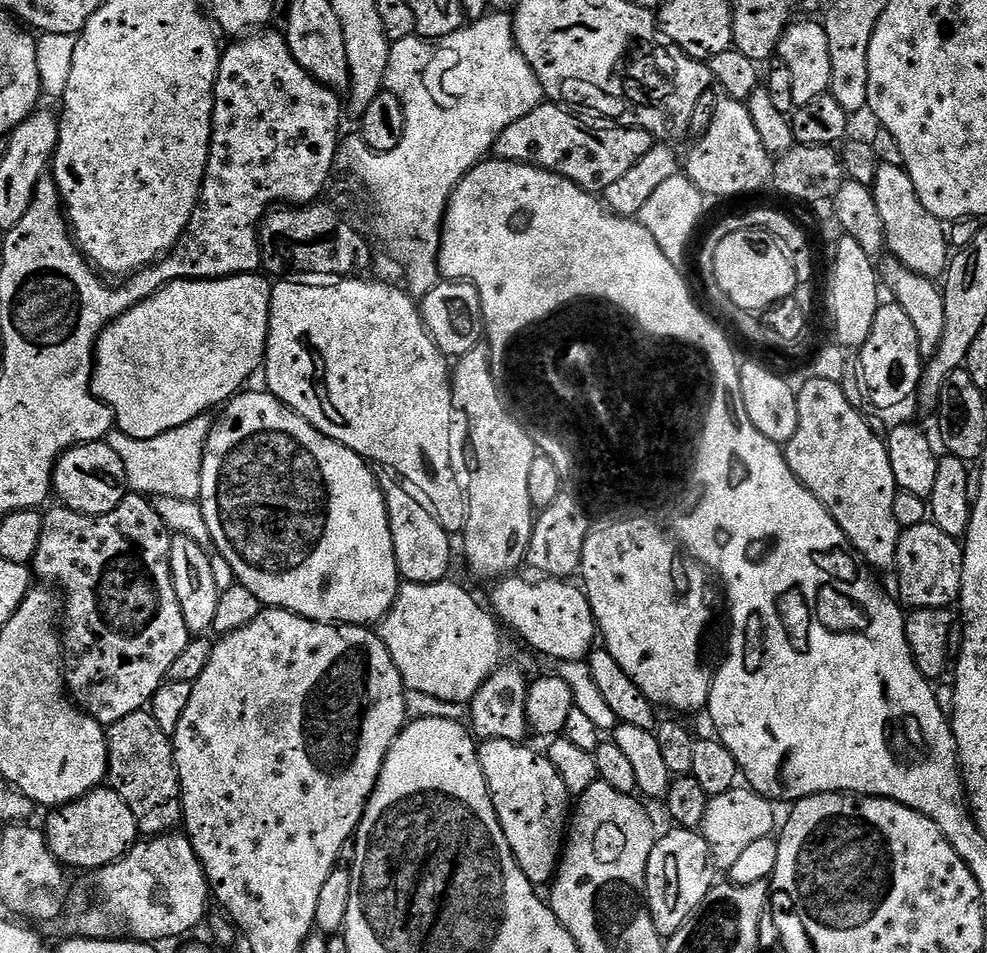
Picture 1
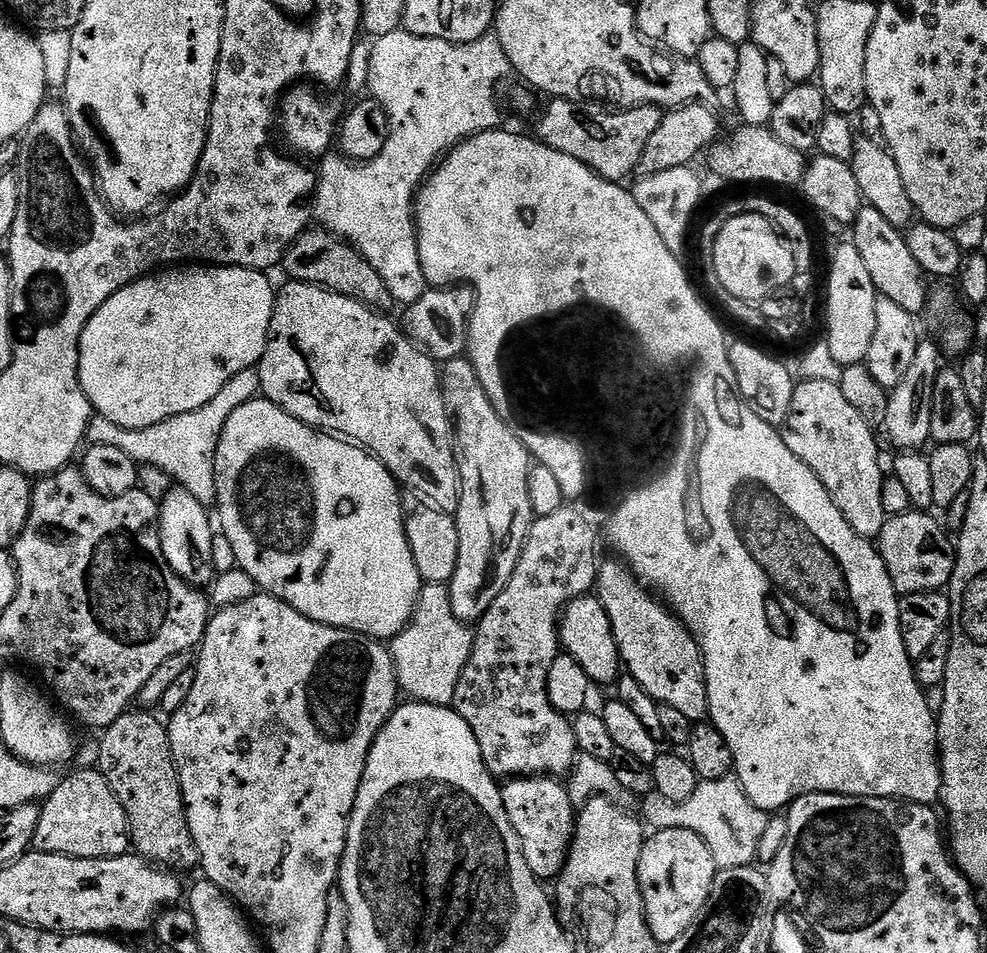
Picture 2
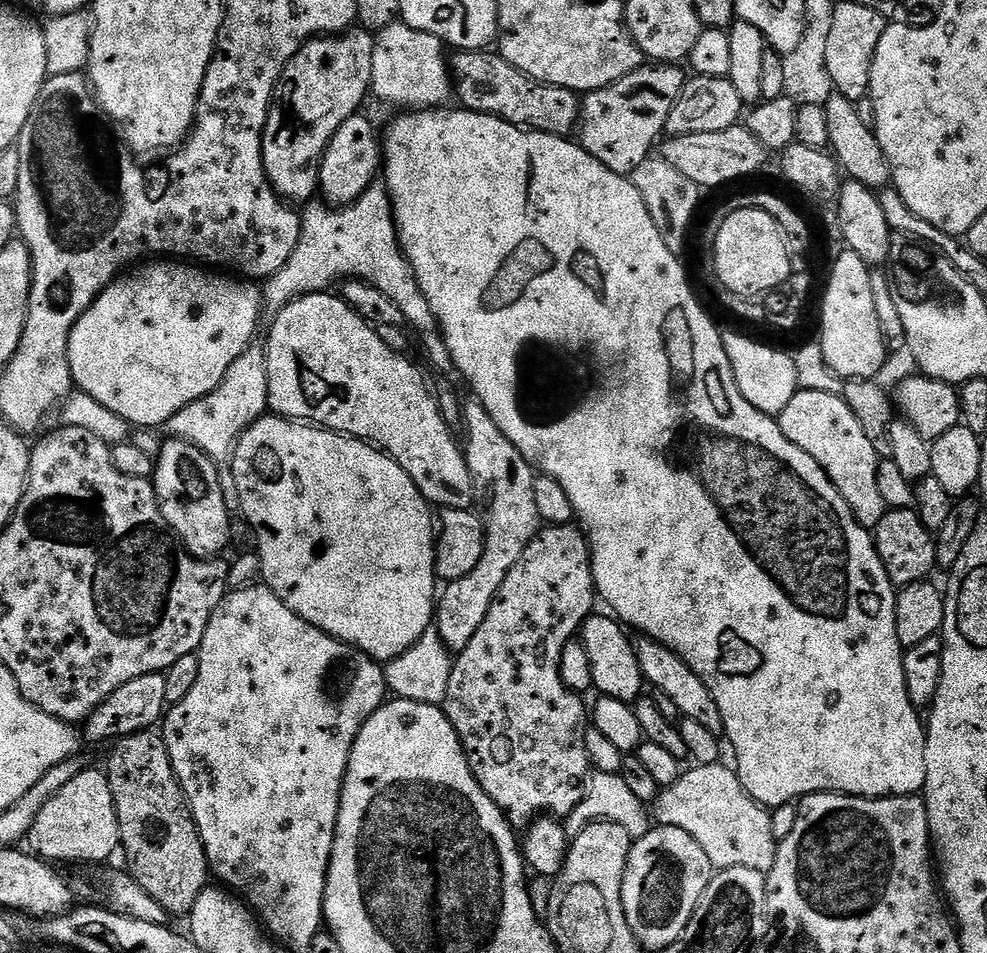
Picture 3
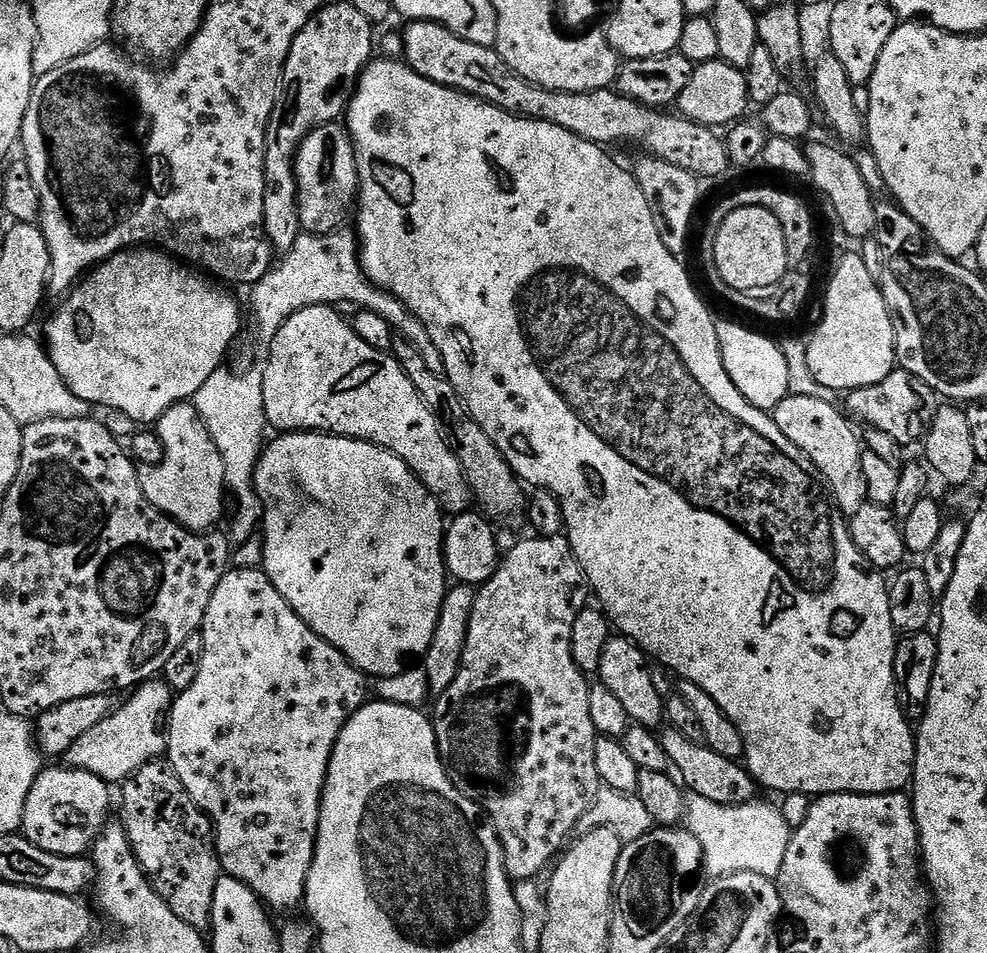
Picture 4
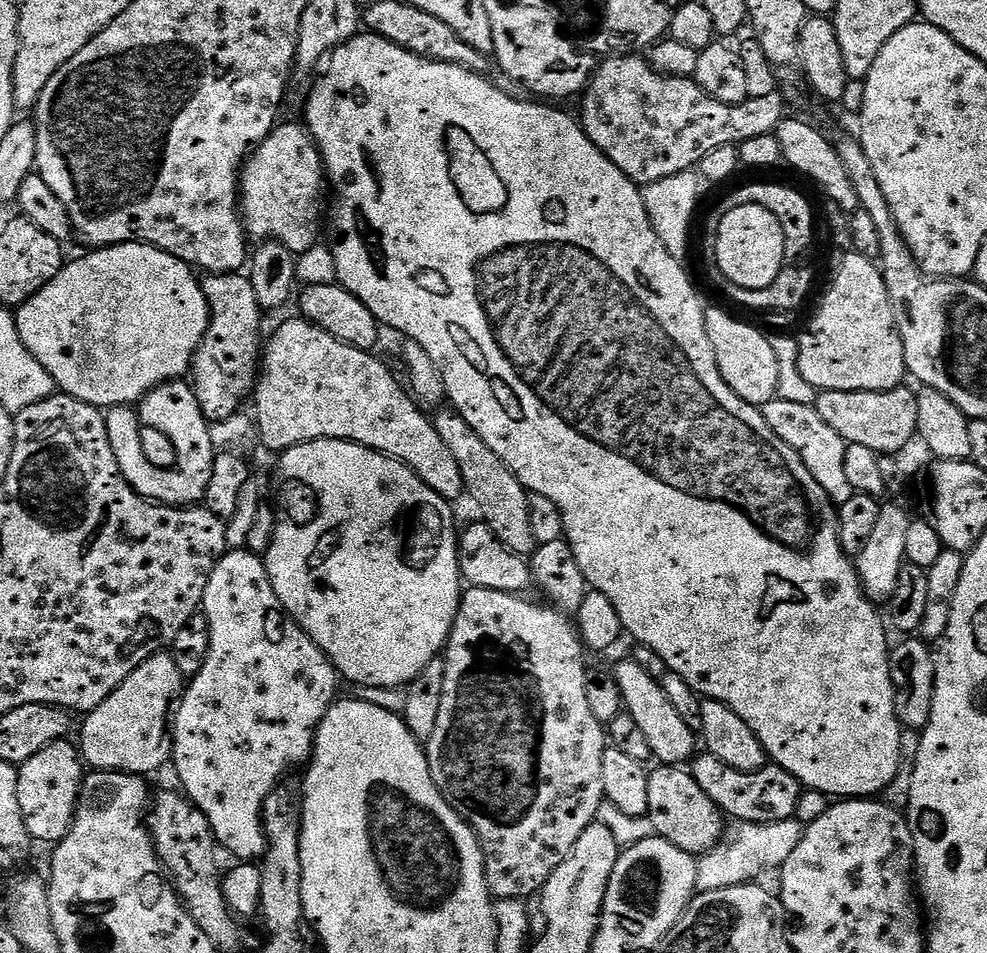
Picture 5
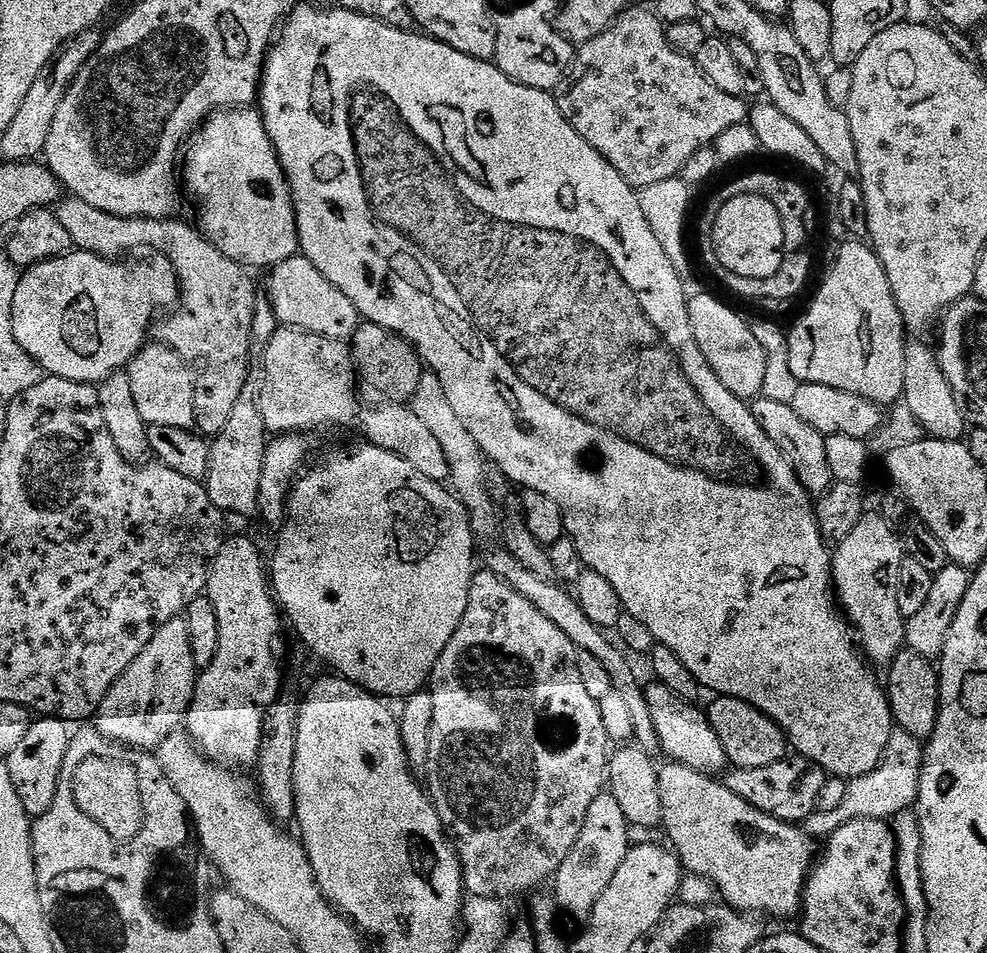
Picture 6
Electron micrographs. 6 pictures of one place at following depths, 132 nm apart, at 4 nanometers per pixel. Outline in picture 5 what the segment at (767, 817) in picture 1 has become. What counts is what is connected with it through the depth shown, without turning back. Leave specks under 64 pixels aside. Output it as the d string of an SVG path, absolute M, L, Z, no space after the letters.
M795 818L769 824L741 820L729 823L720 838L720 843L699 857L697 893L726 890L726 886L738 886L755 881L767 868L783 868L786 858L794 854L798 842L804 837L804 830L805 825Z

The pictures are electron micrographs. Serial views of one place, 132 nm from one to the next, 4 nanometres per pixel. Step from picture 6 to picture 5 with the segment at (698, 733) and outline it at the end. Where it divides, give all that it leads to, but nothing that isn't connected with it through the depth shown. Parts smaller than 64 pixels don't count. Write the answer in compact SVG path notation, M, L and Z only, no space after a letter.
M635 658L618 661L616 668L614 667L614 675L622 690L624 711L628 712L630 718L634 718L636 725L642 729L646 742L650 742L653 757L664 766L687 765L697 755L698 736L693 728L682 722L678 710L670 706L670 698L666 698L659 679L642 670Z

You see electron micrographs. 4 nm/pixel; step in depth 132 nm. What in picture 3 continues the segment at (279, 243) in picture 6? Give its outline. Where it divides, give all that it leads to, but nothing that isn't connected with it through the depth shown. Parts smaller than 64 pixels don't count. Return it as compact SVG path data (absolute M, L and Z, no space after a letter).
M357 114L342 123L328 141L324 156L320 159L319 191L329 205L352 204L365 190L372 187L381 168L381 133L376 133L375 126L364 117L364 114Z

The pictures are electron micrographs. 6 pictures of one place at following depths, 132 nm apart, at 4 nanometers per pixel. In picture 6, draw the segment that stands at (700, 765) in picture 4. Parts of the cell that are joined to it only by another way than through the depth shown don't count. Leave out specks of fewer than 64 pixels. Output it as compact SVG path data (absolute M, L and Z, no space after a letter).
M792 754L783 760L774 762L774 766L758 766L758 770L732 768L723 777L722 782L727 788L734 790L738 798L746 798L750 806L779 820L802 822L817 811L822 786L826 786L828 779L830 777L822 766L818 766L805 756Z

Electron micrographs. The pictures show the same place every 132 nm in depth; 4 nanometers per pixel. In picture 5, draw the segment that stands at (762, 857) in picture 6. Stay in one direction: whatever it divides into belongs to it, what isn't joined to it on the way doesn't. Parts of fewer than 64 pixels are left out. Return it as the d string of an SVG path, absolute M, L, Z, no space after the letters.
M656 766L648 773L649 801L647 818L653 823L655 835L674 842L680 850L703 854L716 847L724 834L726 817L720 807L710 802L702 786L694 782L691 771L684 766Z

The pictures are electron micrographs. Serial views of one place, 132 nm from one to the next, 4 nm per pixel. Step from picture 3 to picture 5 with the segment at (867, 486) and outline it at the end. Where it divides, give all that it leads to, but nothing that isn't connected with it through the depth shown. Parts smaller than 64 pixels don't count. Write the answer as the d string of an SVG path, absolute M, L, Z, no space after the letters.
M777 398L763 404L762 411L766 418L766 426L770 426L770 430L774 430L774 434L782 438L782 442L786 442L786 446L790 446L790 450L794 450L794 454L802 458L802 462L806 462L806 470L814 474L814 482L818 482L818 486L826 490L829 500L837 506L846 503L854 495L850 478L846 478L848 445L823 421L818 410L811 404L786 402Z

